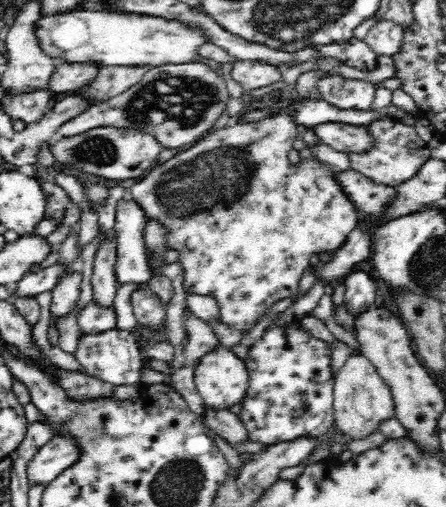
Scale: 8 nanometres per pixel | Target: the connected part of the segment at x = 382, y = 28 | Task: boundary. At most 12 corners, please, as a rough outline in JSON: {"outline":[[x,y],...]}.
{"outline":[[383,19],[363,40],[377,55],[399,53],[401,26]]}

